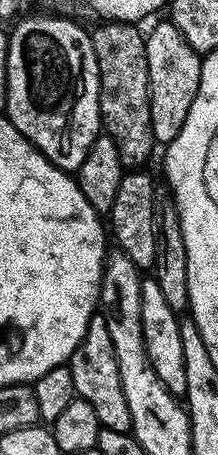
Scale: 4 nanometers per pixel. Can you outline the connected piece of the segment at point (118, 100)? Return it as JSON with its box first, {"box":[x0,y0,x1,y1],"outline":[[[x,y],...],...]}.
{"box":[91,22,158,169],"outline":[[[101,22],[100,27],[91,28],[92,48],[100,70],[100,125],[103,134],[118,145],[118,157],[122,157],[125,169],[140,169],[158,147],[154,129],[150,129],[150,69],[146,65],[145,32],[135,23]]]}

